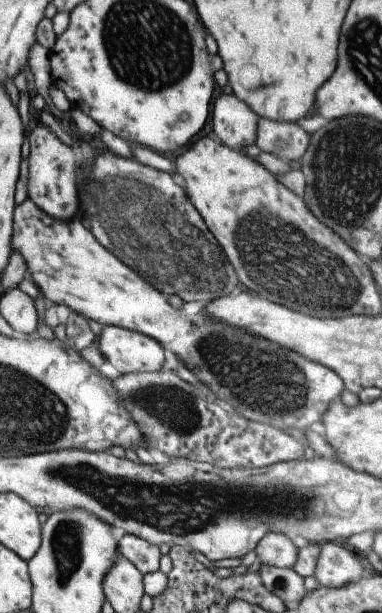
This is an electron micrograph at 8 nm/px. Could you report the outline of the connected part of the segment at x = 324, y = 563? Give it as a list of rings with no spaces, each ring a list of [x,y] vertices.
[[[333,542],[317,544],[317,547],[319,555],[312,576],[320,586],[339,589],[351,581],[357,581],[366,568],[362,559]]]

